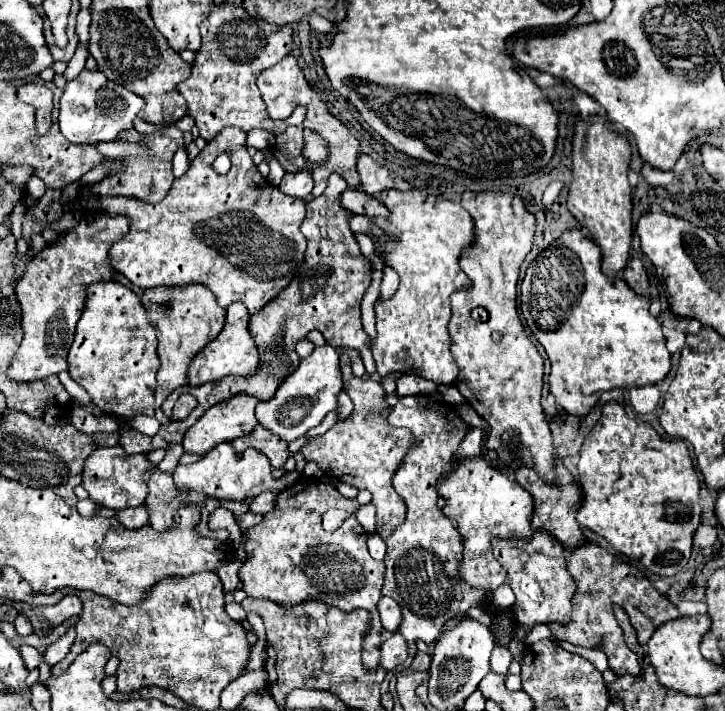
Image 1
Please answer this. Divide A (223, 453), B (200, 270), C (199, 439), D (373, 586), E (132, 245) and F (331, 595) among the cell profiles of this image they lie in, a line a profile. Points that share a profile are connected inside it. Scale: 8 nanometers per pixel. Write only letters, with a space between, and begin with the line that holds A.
A
B E
C
D F

